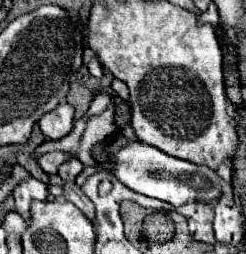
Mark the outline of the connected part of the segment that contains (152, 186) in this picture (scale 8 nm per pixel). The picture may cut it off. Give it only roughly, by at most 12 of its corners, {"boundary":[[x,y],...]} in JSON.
{"boundary":[[140,141],[110,171],[132,191],[174,207],[216,201],[224,181],[208,165]]}

